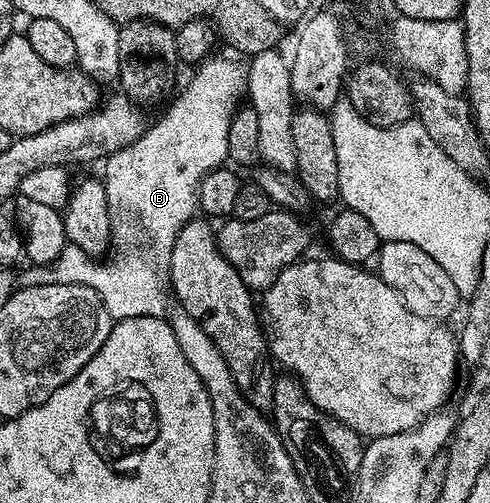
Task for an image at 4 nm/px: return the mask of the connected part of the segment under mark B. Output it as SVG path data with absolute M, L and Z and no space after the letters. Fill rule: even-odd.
M218 56L212 57L210 60L202 63L198 67L199 70L195 74L195 79L184 88L183 91L178 91L179 99L172 104L167 110L167 115L160 120L159 123L152 125L142 137L138 138L133 145L129 148L125 148L121 152L112 154L110 158L106 159L105 165L102 167L103 174L101 173L101 181L105 192L107 193L107 207L111 213L111 221L113 223L113 246L115 258L108 257L107 263L104 266L98 266L94 257L88 256L85 251L76 246L68 245L67 249L63 251L63 255L57 259L56 262L52 262L47 269L39 268L27 268L22 275L18 275L17 282L20 287L24 286L40 286L41 284L81 284L82 286L88 286L93 288L93 292L97 292L97 296L101 296L101 300L105 304L105 308L109 312L109 316L113 320L120 318L140 318L141 316L149 316L150 318L161 318L168 313L169 305L167 306L167 296L169 300L169 282L165 277L165 255L168 253L170 246L173 244L173 240L177 240L177 232L181 232L181 228L186 222L191 221L196 217L199 210L199 185L203 177L210 172L210 170L220 169L228 161L227 149L229 148L229 132L231 131L231 122L235 119L235 111L240 105L241 99L244 97L247 88L247 72L241 65L238 66L231 58L218 58Z

